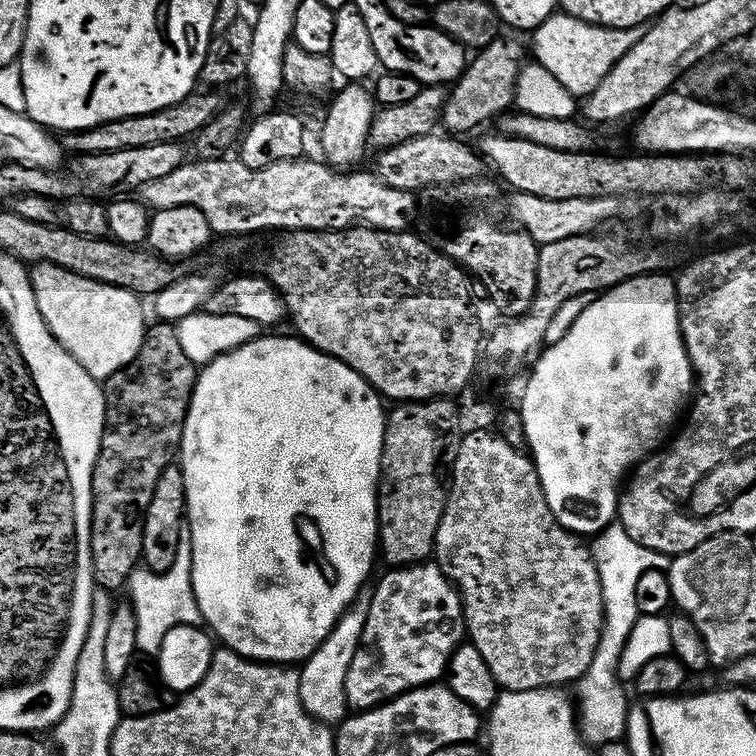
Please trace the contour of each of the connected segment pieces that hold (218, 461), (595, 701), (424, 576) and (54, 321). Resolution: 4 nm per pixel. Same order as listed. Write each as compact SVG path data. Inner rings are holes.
M261 334L261 335L259 335L259 336L257 336L257 337L256 337L256 339L254 339L254 340L248 340L248 341L247 341L247 342L246 342L246 343L245 343L245 344L243 344L243 345L242 345L242 346L238 346L238 347L237 347L237 348L235 348L235 349L234 349L234 350L230 350L230 351L229 351L229 352L223 352L223 353L222 353L222 354L221 354L221 355L220 355L220 356L216 356L216 357L214 357L214 358L213 358L213 359L212 359L212 361L211 361L211 362L209 362L209 363L208 363L208 364L206 364L206 365L203 365L203 367L201 367L201 368L200 368L200 369L199 369L199 372L198 372L198 375L197 375L197 377L196 377L196 385L195 385L195 386L193 386L193 387L192 387L192 401L191 401L191 402L190 402L190 403L189 403L189 404L188 404L188 412L187 412L187 413L186 413L186 415L185 415L185 416L184 416L184 429L183 429L183 430L182 430L182 438L181 438L181 439L180 439L180 447L179 447L179 449L178 449L178 456L181 456L181 460L180 460L180 461L178 461L178 467L179 467L179 470L180 470L180 473L181 473L181 474L182 474L182 478L183 478L183 479L184 479L184 506L185 506L185 509L186 509L186 536L187 536L187 539L189 539L189 540L191 540L191 541L192 541L192 589L193 589L193 590L194 590L194 594L195 594L195 595L196 595L196 601L197 601L197 602L198 602L198 606L199 606L199 607L200 607L200 614L201 614L201 617L202 617L202 620L203 620L203 623L204 623L204 624L205 624L205 625L207 625L207 627L208 627L208 628L209 628L209 629L212 629L212 628L216 628L216 632L215 632L215 631L214 631L214 636L215 636L215 639L216 639L216 640L217 640L217 641L219 641L219 639L220 639L220 641L219 641L219 643L220 643L220 644L221 644L221 645L223 645L223 647L225 647L225 648L231 648L231 649L232 649L232 651L234 651L234 652L236 652L236 653L237 653L237 654L238 654L238 655L239 655L239 656L244 656L244 657L246 657L246 658L247 658L247 659L248 659L248 660L258 660L258 661L261 661L261 662L263 662L263 663L266 663L266 664L282 664L282 665L285 665L285 666L292 666L292 665L295 665L295 664L296 664L296 663L297 663L297 662L303 662L303 661L305 661L305 660L307 660L307 659L308 659L308 657L309 657L309 656L311 656L311 654L312 654L312 652L313 652L313 650L314 650L314 649L316 649L316 648L317 648L317 646L319 646L319 644L321 644L321 643L322 643L322 641L323 641L323 640L325 640L325 639L326 639L326 638L327 638L327 637L328 637L328 632L329 632L329 630L330 630L330 629L331 629L331 628L333 628L333 626L334 626L334 625L335 625L335 624L337 624L337 623L338 623L338 622L339 622L339 621L340 621L340 616L341 616L341 615L342 615L342 613L344 613L344 611L345 611L345 610L347 610L347 608L349 608L349 607L350 607L350 605L351 605L351 604L352 604L352 601L353 601L353 600L355 600L355 599L356 599L356 597L357 597L357 596L359 596L359 595L361 595L361 592L362 592L362 589L363 589L363 588L360 588L360 587L362 587L362 586L363 586L363 584L364 584L364 583L366 583L366 582L367 582L367 580L368 580L368 575L370 575L370 574L371 574L371 572L372 572L372 559L374 559L374 558L375 558L375 556L376 556L376 559L377 559L377 556L378 556L378 521L377 521L377 518L376 518L376 497L377 497L377 495L378 495L378 485L379 485L379 482L380 482L380 455L381 455L381 454L382 454L382 438L383 438L383 437L384 437L384 421L385 421L385 419L386 419L386 408L383 408L383 406L382 406L382 405L380 405L380 403L382 403L382 397L381 397L381 395L380 395L380 393L379 393L379 392L377 392L377 391L376 391L376 389L375 389L375 388L373 388L373 387L372 387L372 385L371 385L371 384L369 384L369 383L368 383L368 381L367 381L367 380L364 380L364 379L363 379L363 378L361 378L361 377L360 377L360 375L359 375L359 374L357 374L357 373L356 373L356 372L355 372L355 371L354 371L354 369L352 369L352 367L350 367L350 365L349 365L349 364L343 364L343 363L342 363L342 362L341 362L341 360L334 360L334 359L332 359L332 357L331 357L331 356L328 356L328 355L327 355L327 354L325 354L325 353L324 353L324 352L322 352L322 351L319 351L319 350L317 350L317 349L315 349L315 348L313 348L313 347L312 347L312 345L310 345L310 344L306 344L306 343L304 343L304 341L303 341L303 340L301 340L301 339L299 339L299 338L297 338L297 337L296 337L296 336L295 336L295 335L292 335L292 334L289 334L289 336L267 336L267 334Z
M619 522L596 533L591 541L592 560L598 570L604 599L604 625L590 666L575 685L578 701L578 727L589 745L599 746L606 742L624 740L628 726L630 699L622 685L616 681L616 667L621 667L628 632L636 625L638 613L634 602L634 585L638 578L651 568L667 569L670 560L663 552L655 552L630 538ZM580 699L580 704L579 700Z
M421 562L388 570L388 573L377 582L376 589L370 592L360 645L350 662L350 670L346 670L344 699L347 707L352 710L371 710L377 704L411 693L414 688L422 688L439 681L448 671L448 659L452 656L452 651L465 636L460 593L448 581L439 564Z
M43 262L33 263L30 268L30 275L32 278L32 289L34 290L34 300L38 302L38 310L46 313L49 334L51 334L52 337L55 338L55 340L62 345L73 358L75 358L75 360L86 370L86 374L90 374L96 380L104 382L107 381L107 376L114 375L119 368L126 367L132 359L135 361L137 357L139 357L140 347L142 346L142 342L146 335L146 324L144 328L144 312L140 309L141 297L137 295L137 293L131 292L129 288L119 288L113 284L103 284L102 282L91 280L85 276L79 276L57 264L45 264Z

